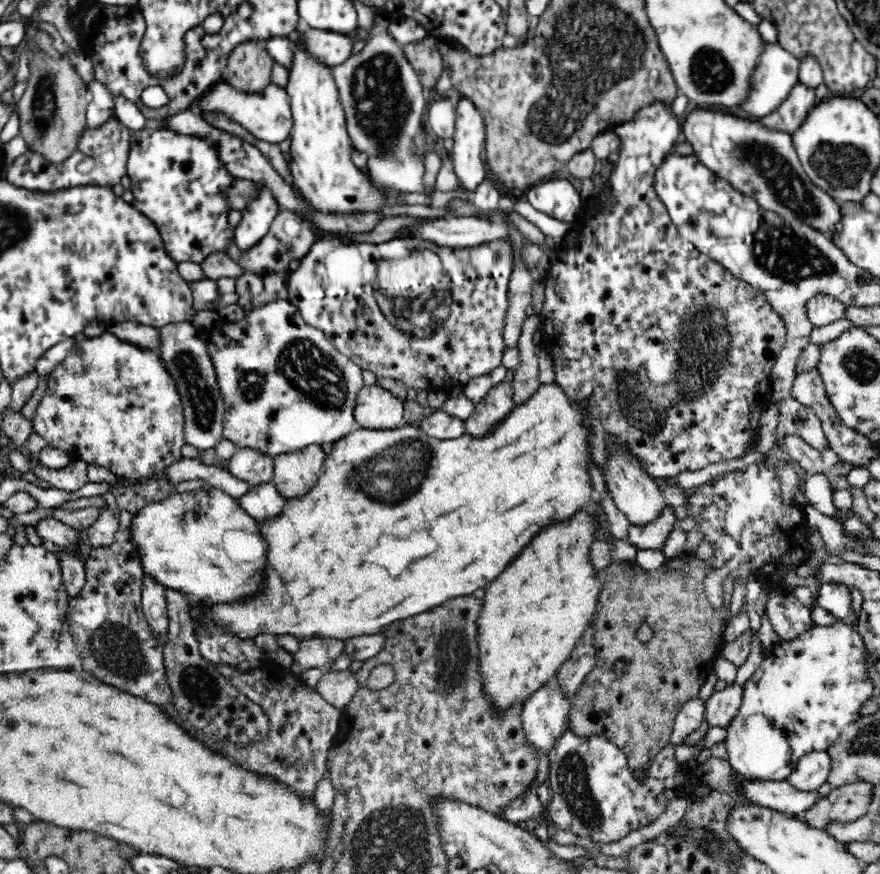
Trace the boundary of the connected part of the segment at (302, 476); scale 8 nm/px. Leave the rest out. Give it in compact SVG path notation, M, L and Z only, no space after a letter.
M310 444L302 450L287 451L274 456L273 479L280 496L298 498L316 484L322 472L326 453L321 445Z

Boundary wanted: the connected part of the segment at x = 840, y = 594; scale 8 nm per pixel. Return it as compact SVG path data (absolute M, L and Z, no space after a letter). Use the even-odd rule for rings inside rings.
M822 583L817 597L817 605L826 609L836 621L848 624L849 617L855 619L851 606L851 589L840 583Z

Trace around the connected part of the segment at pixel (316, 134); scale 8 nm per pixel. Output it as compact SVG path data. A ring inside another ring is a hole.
M298 31L291 36L291 64L288 69L289 79L285 86L287 96L290 97L291 114L293 115L293 128L290 137L292 145L290 148L289 168L294 177L294 185L299 194L311 204L311 207L322 214L354 214L354 212L380 212L390 206L404 206L404 204L426 205L429 197L424 193L400 193L397 197L386 198L381 190L371 186L366 170L358 169L352 161L353 146L349 138L346 125L346 114L342 109L341 97L338 94L337 83L333 79L332 66L326 66L320 59L309 54L305 39Z

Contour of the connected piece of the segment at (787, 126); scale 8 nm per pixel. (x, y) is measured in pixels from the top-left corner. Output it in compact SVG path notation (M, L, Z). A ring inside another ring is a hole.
M798 81L780 107L770 112L768 116L758 118L758 122L765 128L768 126L768 129L783 130L788 135L794 136L818 103L814 89Z

